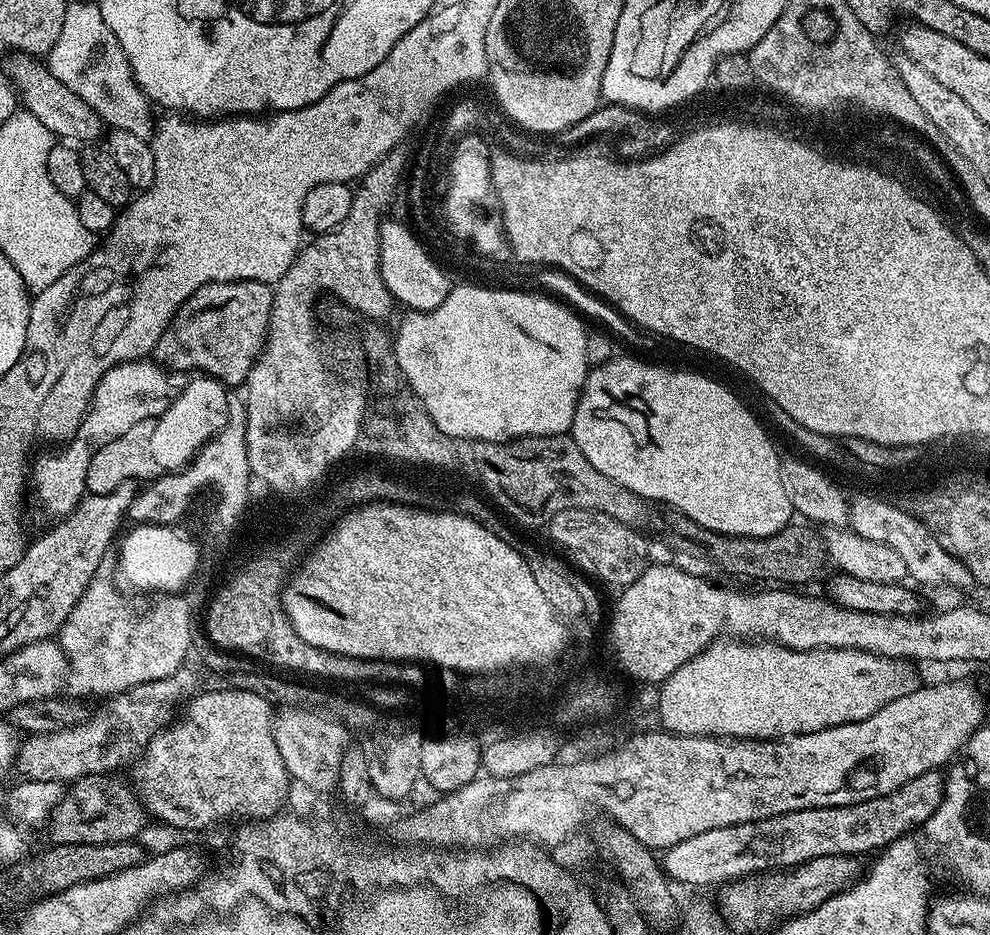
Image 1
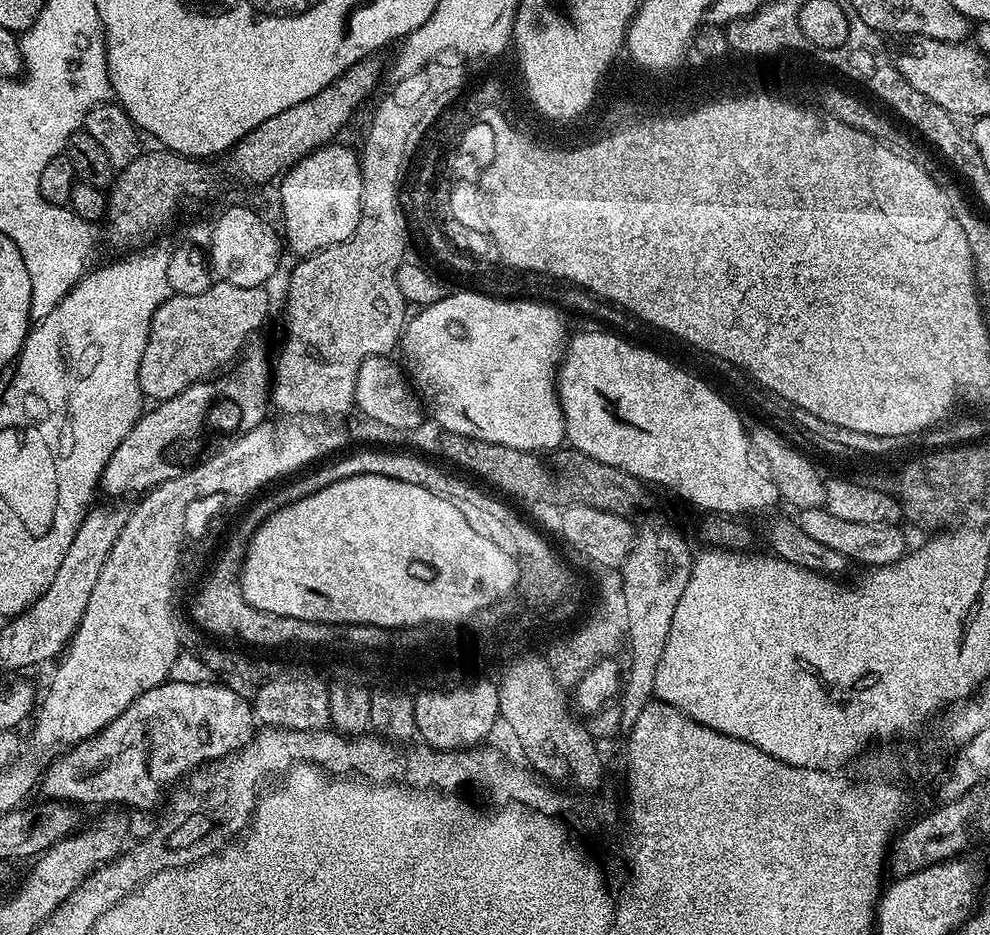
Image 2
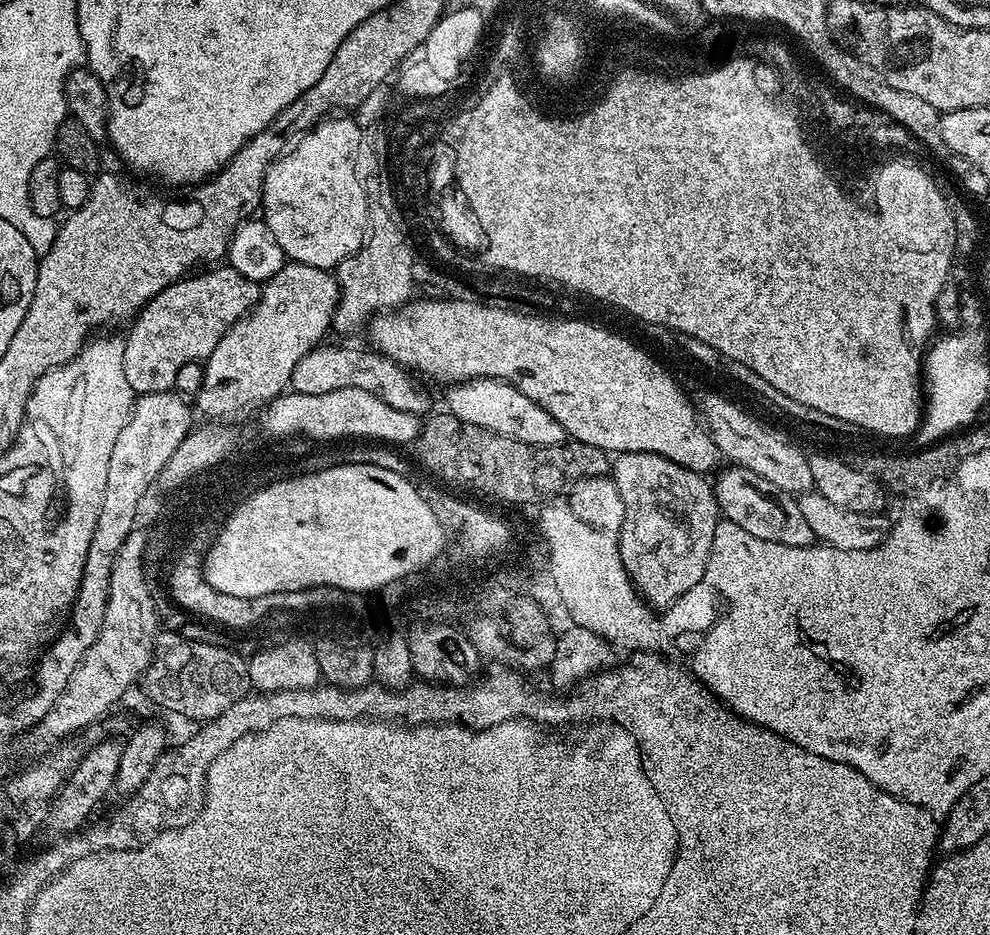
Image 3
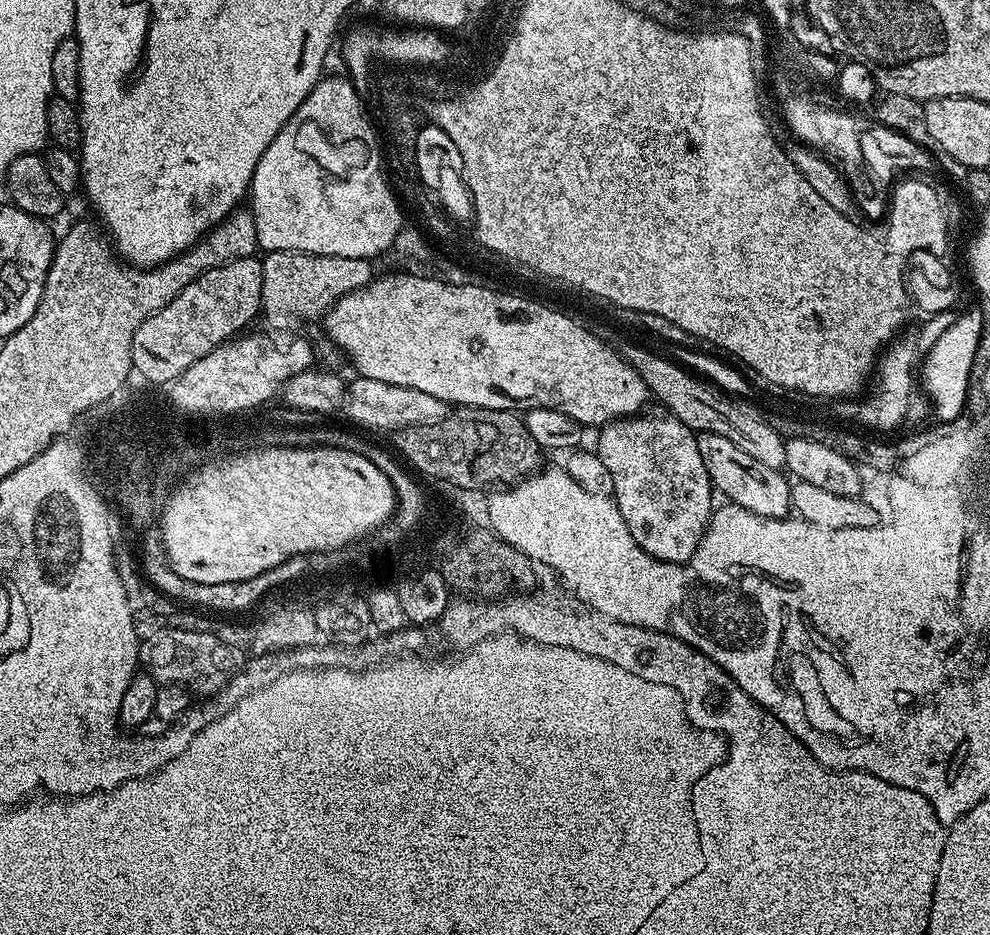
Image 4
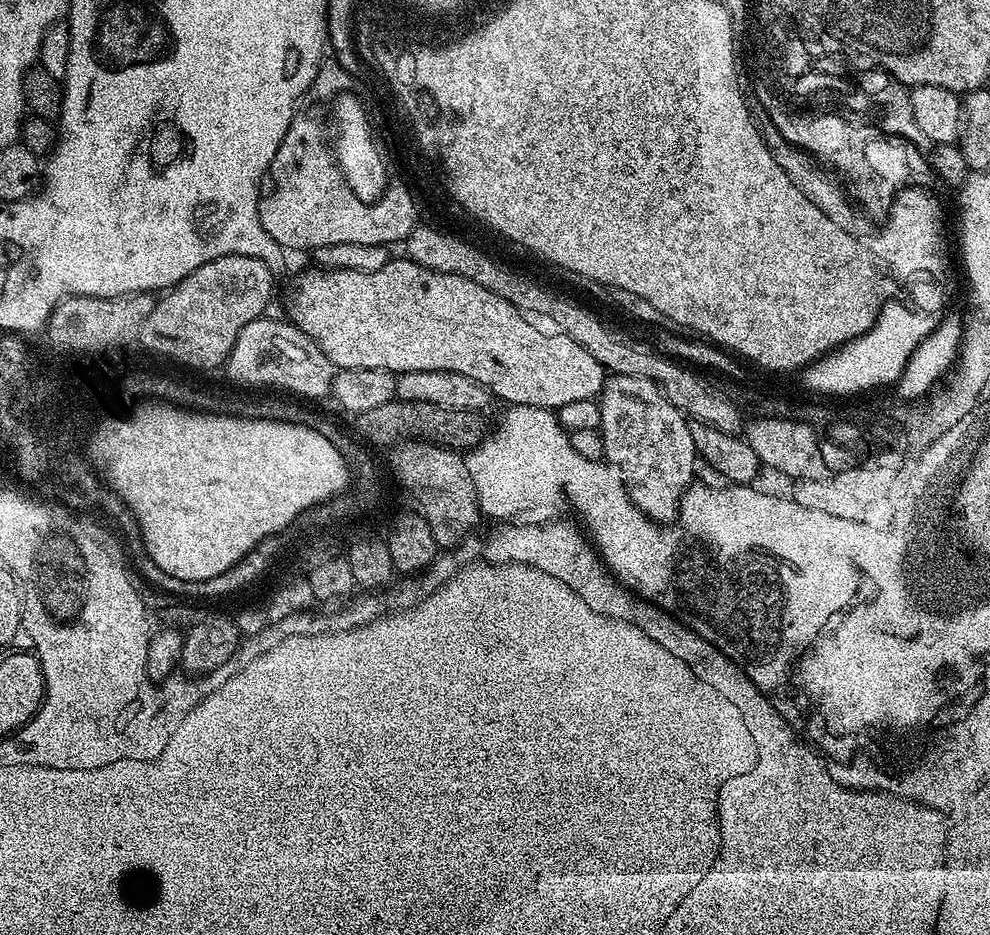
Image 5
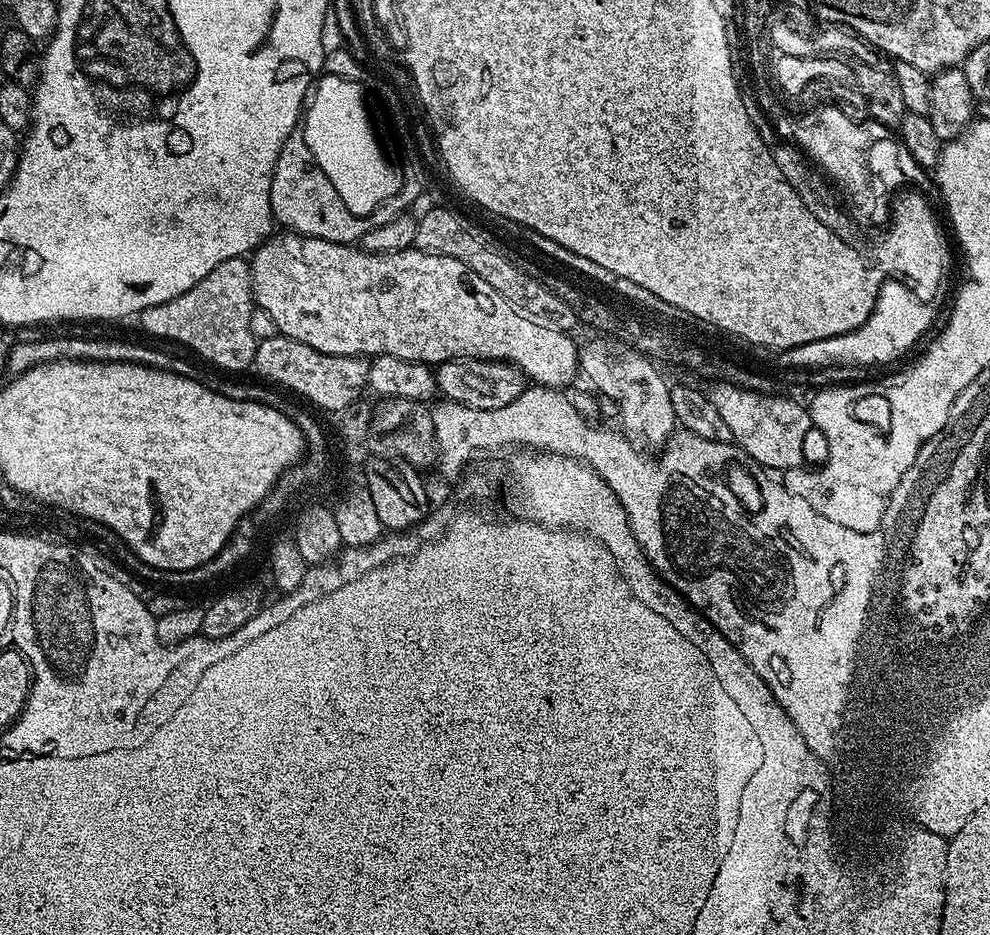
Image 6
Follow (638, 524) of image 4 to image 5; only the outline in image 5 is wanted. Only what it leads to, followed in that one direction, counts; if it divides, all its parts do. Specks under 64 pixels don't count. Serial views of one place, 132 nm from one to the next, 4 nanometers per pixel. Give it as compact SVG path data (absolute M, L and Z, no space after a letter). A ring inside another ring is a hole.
M609 375L604 381L598 403L602 410L599 433L603 438L605 461L617 470L628 496L645 516L663 524L674 520L679 513L681 497L695 479L694 464L698 462L688 418L666 398L660 385L652 379L636 378L634 375Z

